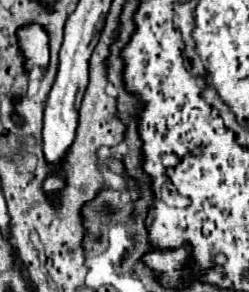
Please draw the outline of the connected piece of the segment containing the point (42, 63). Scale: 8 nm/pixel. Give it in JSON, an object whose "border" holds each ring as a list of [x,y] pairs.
{"border":[[[38,24],[20,28],[20,50],[26,58],[26,70],[34,66],[40,66],[44,70],[48,66],[48,36],[44,28]]]}

